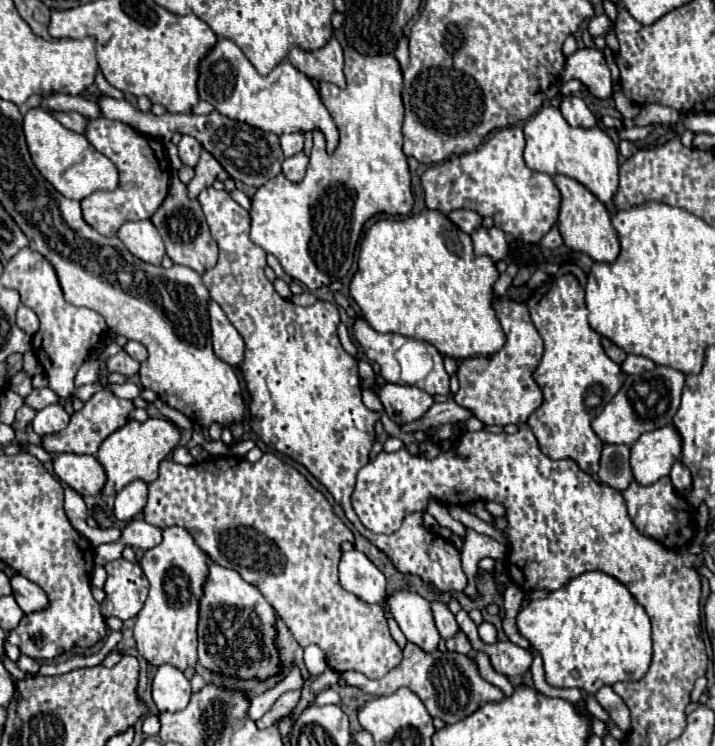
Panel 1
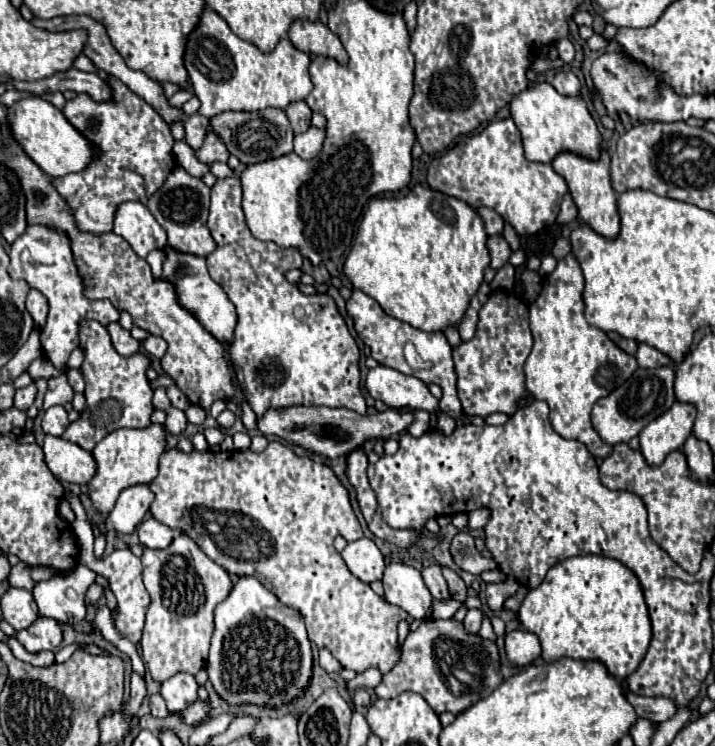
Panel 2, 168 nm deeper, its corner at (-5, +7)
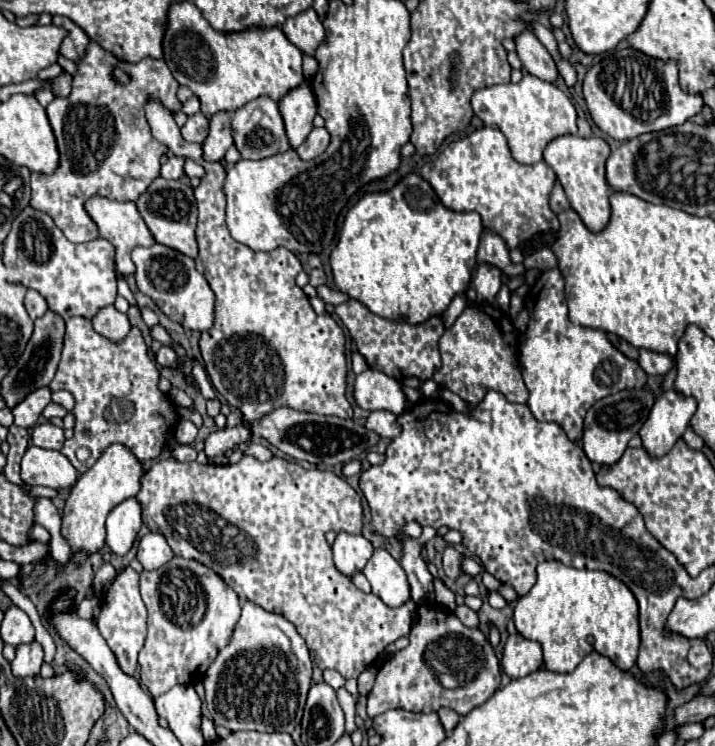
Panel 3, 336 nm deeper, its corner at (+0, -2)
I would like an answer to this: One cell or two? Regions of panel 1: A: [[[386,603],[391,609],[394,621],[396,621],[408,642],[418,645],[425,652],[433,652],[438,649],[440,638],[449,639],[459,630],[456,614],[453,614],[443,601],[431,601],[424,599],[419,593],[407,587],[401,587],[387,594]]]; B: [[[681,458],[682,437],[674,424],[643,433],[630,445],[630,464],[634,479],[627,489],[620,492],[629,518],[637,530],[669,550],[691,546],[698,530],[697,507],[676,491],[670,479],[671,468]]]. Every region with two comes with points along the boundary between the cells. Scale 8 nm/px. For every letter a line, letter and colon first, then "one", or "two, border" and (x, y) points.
A: two, border (430, 602), (430, 611), (440, 637)
B: two, border (669, 476), (661, 476), (651, 484), (642, 484), (634, 477)

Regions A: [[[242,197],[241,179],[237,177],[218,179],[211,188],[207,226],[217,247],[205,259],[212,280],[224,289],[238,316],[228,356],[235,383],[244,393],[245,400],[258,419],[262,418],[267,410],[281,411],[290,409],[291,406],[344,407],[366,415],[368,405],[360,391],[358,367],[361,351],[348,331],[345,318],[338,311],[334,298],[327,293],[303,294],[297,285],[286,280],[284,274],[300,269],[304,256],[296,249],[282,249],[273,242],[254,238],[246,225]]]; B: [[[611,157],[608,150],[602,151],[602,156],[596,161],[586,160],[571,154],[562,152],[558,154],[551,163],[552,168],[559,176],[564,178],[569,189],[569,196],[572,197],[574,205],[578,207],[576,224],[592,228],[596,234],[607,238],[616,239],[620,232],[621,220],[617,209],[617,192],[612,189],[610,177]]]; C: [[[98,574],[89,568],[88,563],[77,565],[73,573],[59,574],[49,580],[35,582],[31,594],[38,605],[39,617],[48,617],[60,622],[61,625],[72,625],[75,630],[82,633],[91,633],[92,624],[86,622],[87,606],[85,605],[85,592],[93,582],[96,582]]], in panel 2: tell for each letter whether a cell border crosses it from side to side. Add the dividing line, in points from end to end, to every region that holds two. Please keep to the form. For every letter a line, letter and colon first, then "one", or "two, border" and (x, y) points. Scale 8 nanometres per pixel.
A: one
B: one
C: one

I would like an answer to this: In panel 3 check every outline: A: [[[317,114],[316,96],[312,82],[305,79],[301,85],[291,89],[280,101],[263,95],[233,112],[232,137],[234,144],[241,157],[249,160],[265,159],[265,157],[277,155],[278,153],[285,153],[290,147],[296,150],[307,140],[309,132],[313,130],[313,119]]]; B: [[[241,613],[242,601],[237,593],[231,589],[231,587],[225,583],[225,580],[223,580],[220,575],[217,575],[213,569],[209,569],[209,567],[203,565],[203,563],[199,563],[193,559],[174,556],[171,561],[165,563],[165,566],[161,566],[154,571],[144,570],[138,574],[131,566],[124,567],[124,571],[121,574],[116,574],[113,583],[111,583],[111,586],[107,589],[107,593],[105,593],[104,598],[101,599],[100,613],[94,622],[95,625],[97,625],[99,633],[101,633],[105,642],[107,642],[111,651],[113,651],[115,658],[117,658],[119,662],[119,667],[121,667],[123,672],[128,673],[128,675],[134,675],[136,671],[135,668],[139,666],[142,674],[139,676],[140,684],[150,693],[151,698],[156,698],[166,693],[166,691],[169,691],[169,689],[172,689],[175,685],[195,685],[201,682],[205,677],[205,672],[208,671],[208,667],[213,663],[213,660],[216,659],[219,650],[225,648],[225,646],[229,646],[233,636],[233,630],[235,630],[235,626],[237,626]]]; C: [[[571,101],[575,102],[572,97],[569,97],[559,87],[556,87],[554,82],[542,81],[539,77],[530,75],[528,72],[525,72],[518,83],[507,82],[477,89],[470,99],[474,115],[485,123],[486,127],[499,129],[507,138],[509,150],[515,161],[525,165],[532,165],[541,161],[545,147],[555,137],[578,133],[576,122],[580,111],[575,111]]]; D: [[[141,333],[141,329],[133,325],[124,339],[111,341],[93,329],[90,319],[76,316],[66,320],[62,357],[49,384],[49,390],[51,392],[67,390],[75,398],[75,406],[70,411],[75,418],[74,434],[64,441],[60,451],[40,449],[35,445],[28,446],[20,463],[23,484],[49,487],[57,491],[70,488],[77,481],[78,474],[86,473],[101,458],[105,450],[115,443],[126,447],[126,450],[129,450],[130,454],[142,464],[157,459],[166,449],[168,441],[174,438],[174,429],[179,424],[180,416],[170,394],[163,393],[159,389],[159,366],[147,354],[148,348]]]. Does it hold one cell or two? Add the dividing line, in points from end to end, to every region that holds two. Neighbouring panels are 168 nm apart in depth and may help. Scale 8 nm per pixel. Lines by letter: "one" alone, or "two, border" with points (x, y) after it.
A: two, border (278, 101), (279, 112), (290, 146)
B: two, border (140, 574), (139, 594), (146, 609), (147, 632), (142, 647), (138, 652), (138, 665)
C: one
D: two, border (60, 451), (70, 462), (78, 473)

